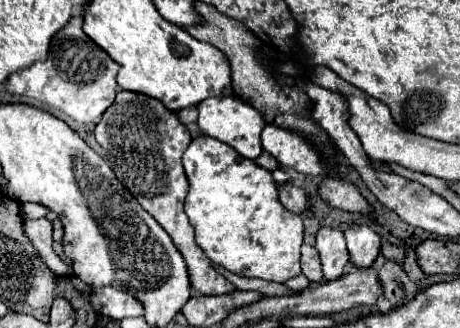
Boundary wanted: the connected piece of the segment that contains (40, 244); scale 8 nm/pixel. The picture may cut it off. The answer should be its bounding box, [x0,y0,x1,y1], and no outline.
[22,217,70,277]

